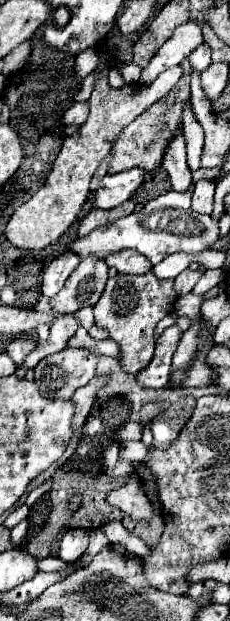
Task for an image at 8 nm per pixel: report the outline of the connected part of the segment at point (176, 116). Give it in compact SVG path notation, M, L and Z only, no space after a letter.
M184 60L182 68L184 68L184 76L172 88L172 92L168 92L162 100L158 100L154 106L150 106L146 112L142 112L132 124L128 124L118 134L118 138L114 140L114 146L112 146L112 160L108 166L108 174L118 174L118 172L124 172L130 168L142 168L146 172L160 168L170 140L174 136L182 134L182 110L190 96L190 62Z

